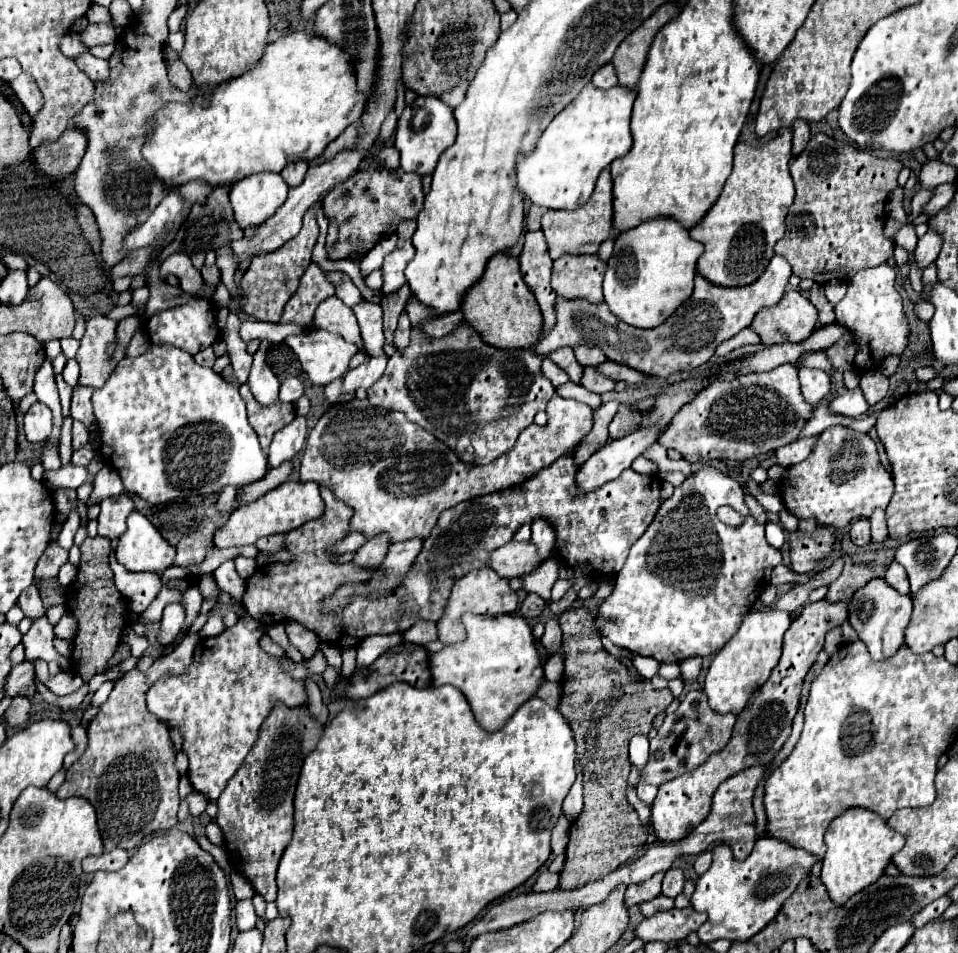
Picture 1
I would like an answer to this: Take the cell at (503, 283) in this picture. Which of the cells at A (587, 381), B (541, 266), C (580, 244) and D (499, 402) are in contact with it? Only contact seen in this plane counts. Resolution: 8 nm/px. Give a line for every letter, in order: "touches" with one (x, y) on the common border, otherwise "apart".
A: apart
B: touches (533, 294)
C: apart
D: touches (494, 345)

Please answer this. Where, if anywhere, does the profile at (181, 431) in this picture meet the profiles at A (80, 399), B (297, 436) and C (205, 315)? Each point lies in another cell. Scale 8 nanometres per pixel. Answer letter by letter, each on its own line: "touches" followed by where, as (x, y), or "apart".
A: touches (92, 407)
B: touches (268, 459)
C: touches (175, 347)

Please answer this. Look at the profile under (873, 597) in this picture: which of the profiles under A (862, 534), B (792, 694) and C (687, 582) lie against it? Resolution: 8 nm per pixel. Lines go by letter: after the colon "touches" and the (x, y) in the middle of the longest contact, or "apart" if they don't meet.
A: apart
B: touches (848, 611)
C: apart

